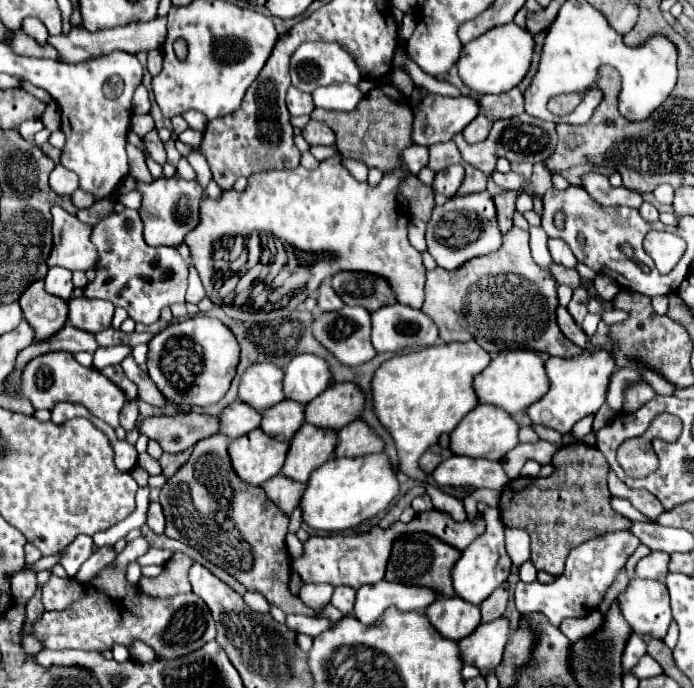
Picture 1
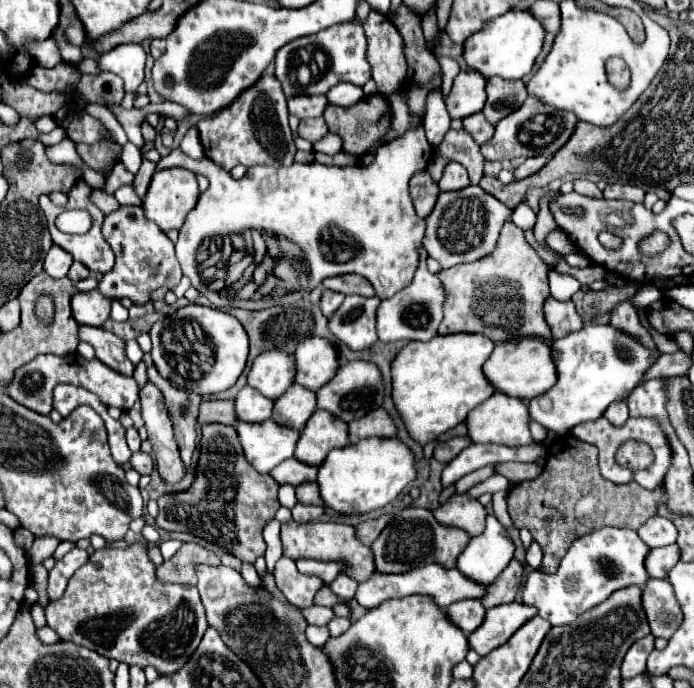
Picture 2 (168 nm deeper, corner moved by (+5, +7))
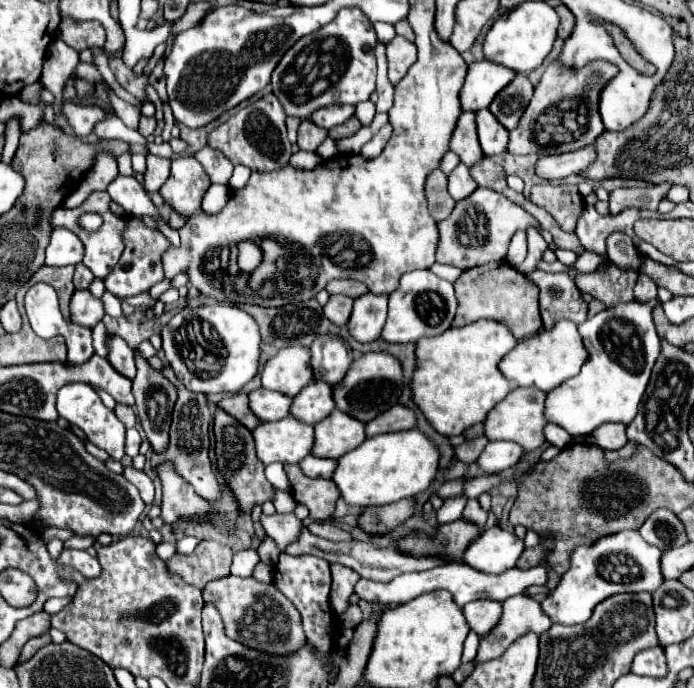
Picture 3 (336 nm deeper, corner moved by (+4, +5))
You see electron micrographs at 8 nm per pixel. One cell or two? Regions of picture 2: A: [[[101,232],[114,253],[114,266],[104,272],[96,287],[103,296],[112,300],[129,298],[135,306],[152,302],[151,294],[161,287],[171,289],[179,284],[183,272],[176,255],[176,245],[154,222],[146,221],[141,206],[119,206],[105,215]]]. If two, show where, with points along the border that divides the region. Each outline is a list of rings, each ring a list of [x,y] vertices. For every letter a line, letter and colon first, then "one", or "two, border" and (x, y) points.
A: one

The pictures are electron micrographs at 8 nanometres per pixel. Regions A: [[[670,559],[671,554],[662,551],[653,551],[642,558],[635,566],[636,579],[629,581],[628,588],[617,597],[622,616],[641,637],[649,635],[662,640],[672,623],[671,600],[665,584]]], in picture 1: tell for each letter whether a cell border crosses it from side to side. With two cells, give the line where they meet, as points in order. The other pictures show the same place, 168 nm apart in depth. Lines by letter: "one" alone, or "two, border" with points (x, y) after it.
A: two, border (636, 576), (650, 579), (664, 582)

